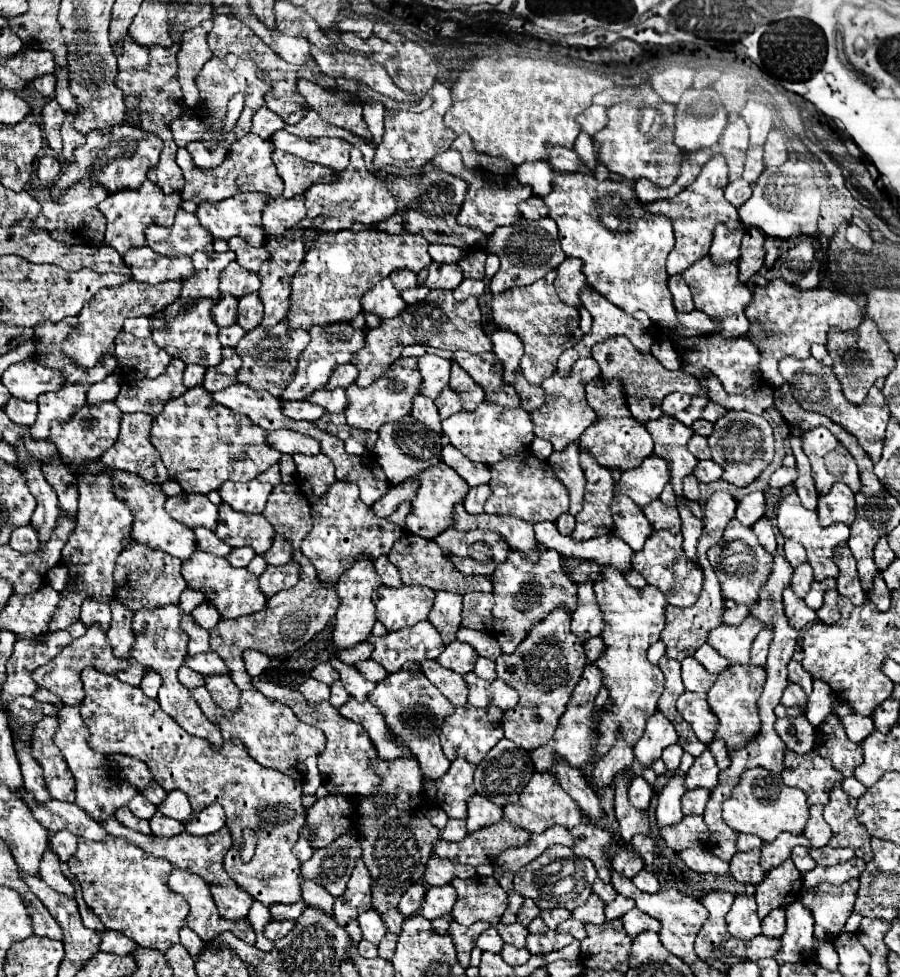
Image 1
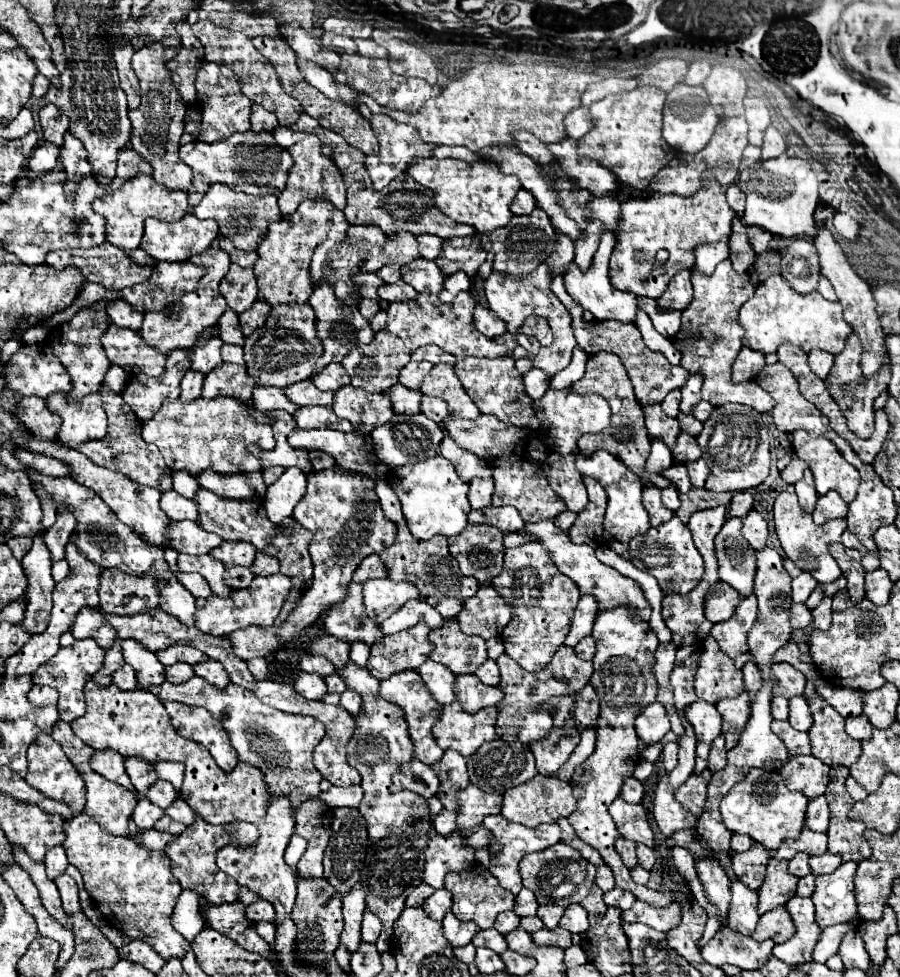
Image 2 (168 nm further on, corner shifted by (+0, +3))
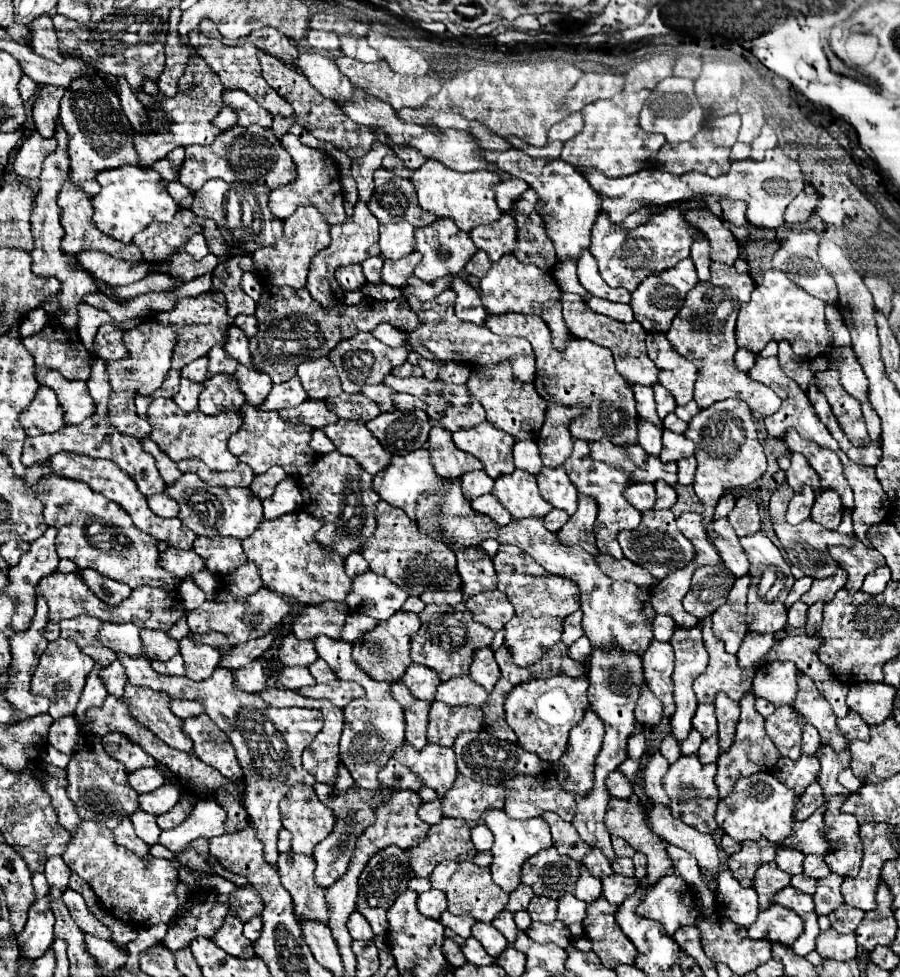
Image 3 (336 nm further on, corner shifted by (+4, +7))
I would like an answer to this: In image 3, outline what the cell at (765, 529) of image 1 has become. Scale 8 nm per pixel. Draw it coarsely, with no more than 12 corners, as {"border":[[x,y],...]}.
{"border":[[741,496],[727,518],[737,536],[759,530],[759,510]]}

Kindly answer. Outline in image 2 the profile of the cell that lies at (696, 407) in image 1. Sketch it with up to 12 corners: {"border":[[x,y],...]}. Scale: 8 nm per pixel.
{"border":[[701,374],[681,386],[681,412],[691,414],[701,400]]}

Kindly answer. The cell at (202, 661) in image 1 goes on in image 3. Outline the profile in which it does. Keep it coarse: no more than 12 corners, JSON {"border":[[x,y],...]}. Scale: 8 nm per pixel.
{"border":[[141,630],[151,660],[171,660],[179,642],[161,630]]}

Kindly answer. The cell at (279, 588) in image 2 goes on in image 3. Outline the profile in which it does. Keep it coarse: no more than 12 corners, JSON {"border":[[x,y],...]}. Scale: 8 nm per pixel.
{"border":[[263,586],[229,602],[205,600],[187,614],[191,632],[227,634],[243,644],[289,612]]}

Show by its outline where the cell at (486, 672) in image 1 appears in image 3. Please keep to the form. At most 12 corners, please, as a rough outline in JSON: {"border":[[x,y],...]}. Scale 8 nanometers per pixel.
{"border":[[491,648],[473,654],[469,676],[487,692],[499,680]]}

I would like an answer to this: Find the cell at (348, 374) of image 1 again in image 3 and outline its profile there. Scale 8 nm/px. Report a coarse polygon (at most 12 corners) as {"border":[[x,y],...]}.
{"border":[[327,356],[299,364],[305,392],[325,400],[343,392]]}

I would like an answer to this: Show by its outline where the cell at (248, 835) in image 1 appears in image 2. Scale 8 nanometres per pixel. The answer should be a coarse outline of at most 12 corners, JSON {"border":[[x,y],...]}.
{"border":[[197,816],[165,848],[181,888],[213,904],[239,884],[217,868],[217,850],[257,843],[257,826],[213,826]]}

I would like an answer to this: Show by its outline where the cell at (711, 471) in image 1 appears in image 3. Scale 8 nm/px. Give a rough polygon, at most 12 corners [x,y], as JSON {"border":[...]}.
{"border":[[695,456],[679,462],[679,484],[693,484]]}

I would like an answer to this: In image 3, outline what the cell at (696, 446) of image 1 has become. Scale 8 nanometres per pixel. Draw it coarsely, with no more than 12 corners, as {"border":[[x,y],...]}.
{"border":[[665,430],[663,462],[691,456],[695,444],[687,436]]}

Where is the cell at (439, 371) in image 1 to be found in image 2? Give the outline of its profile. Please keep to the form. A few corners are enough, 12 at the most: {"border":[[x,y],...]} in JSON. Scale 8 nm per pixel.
{"border":[[409,362],[399,374],[399,382],[417,388],[433,364]]}

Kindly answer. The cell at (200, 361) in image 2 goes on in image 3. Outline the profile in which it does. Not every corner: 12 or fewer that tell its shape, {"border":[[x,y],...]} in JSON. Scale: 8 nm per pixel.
{"border":[[207,356],[189,362],[181,376],[203,382],[207,376]]}

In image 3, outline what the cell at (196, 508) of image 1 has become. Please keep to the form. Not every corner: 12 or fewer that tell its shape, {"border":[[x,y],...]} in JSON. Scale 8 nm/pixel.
{"border":[[167,494],[149,496],[149,508],[163,518],[175,518],[179,504]]}

